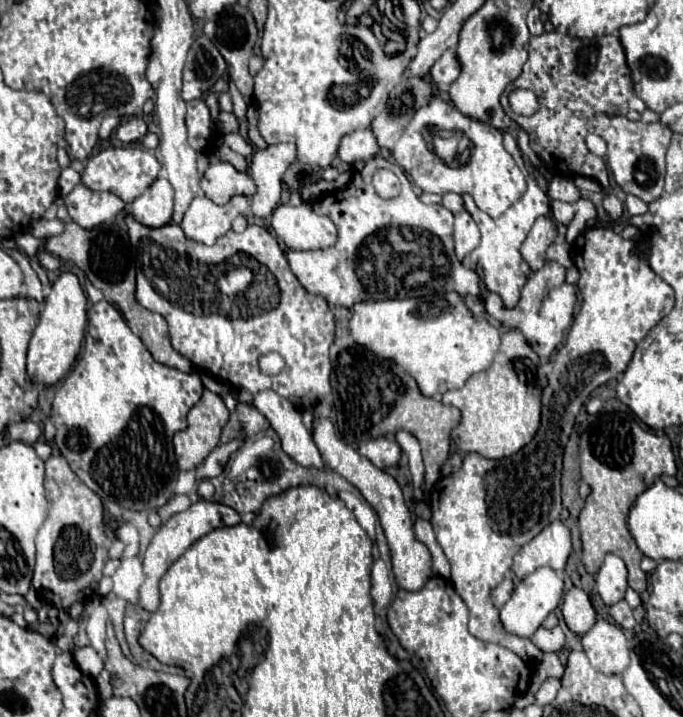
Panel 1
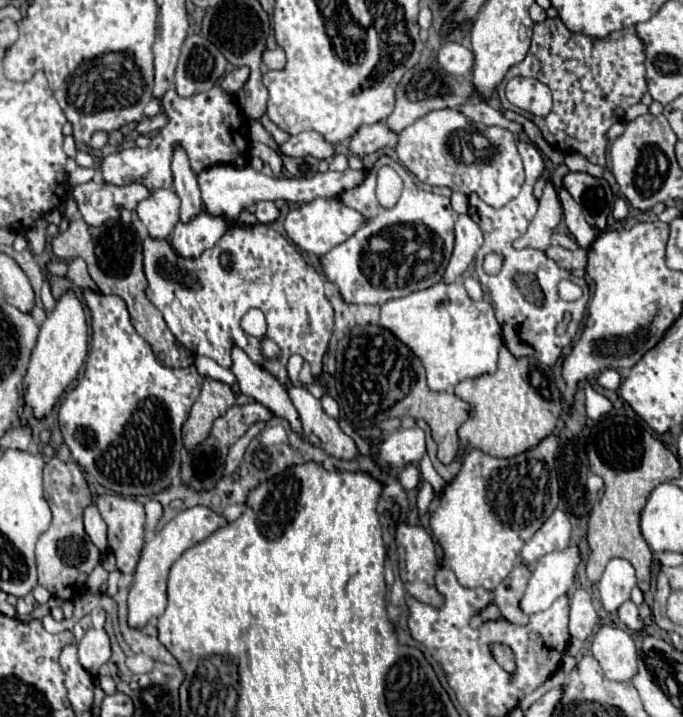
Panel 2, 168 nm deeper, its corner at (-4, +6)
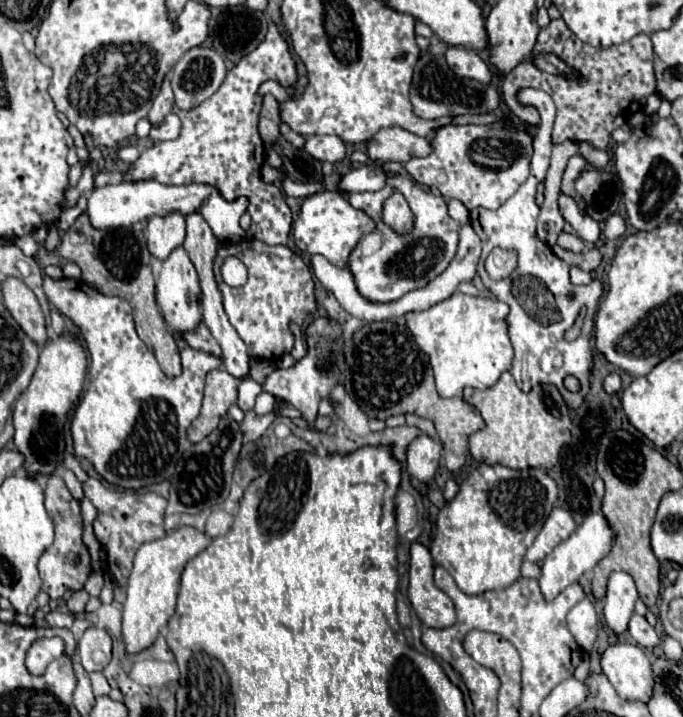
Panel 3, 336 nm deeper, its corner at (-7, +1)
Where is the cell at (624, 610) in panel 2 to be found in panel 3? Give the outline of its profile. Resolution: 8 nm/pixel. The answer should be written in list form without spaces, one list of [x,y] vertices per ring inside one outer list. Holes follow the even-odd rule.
[[[634,614],[634,616],[630,618],[628,632],[630,632],[630,636],[632,636],[640,646],[644,646],[644,648],[654,648],[654,646],[660,642],[656,630],[646,622],[644,616],[638,616],[638,614]]]

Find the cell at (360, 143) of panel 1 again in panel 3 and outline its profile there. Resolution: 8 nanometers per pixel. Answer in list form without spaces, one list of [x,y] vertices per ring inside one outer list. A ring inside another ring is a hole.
[[[382,128],[368,142],[368,156],[374,162],[408,162],[416,156],[428,156],[432,150],[428,138],[420,138],[404,128]]]

